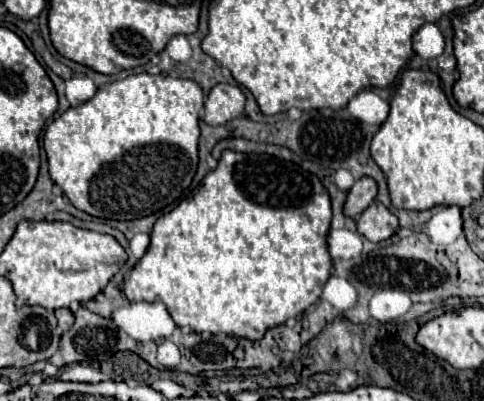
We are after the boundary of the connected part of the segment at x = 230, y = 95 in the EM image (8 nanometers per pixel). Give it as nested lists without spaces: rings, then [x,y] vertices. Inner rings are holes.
[[[220,83],[212,87],[206,105],[204,105],[204,121],[208,125],[226,125],[236,115],[244,111],[246,95],[236,85]]]

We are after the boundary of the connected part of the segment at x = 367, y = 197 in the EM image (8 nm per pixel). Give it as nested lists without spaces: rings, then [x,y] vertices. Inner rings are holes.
[[[362,177],[354,183],[354,187],[348,191],[348,199],[344,205],[344,215],[356,219],[376,197],[378,185],[372,177]]]

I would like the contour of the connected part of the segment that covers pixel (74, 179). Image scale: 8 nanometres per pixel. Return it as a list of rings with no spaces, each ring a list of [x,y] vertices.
[[[140,73],[140,75],[130,75],[126,79],[108,83],[104,87],[100,87],[96,91],[96,95],[88,101],[82,103],[78,107],[70,107],[68,111],[64,111],[60,117],[56,117],[44,131],[44,149],[48,153],[48,167],[50,167],[50,175],[52,181],[56,185],[60,185],[64,189],[64,195],[70,199],[70,203],[74,207],[78,207],[80,211],[86,211],[94,217],[104,217],[104,219],[120,219],[120,221],[130,221],[130,219],[140,219],[140,217],[148,217],[150,213],[160,213],[168,207],[172,207],[182,193],[190,187],[194,175],[196,175],[196,167],[198,167],[198,139],[200,139],[200,109],[204,103],[204,93],[200,89],[200,85],[196,81],[190,79],[174,79],[174,77],[166,77],[166,75],[148,75],[148,73]]]

